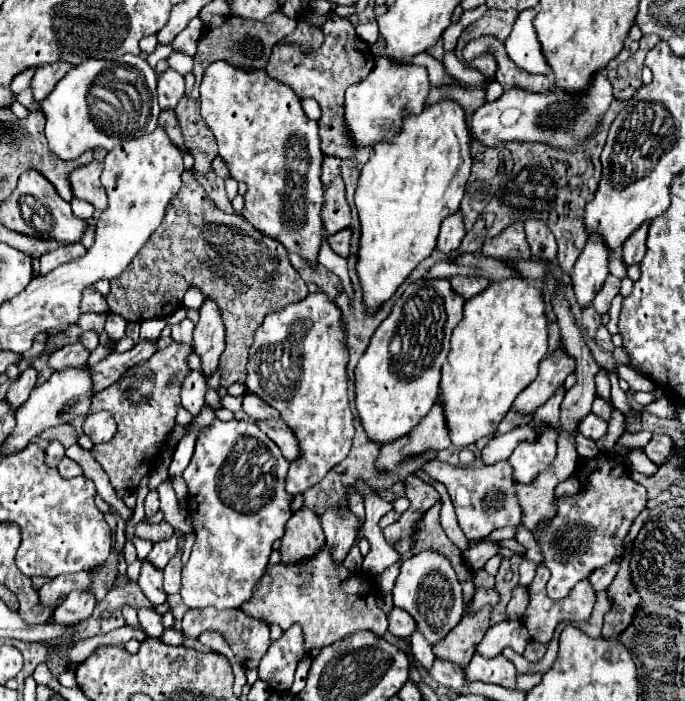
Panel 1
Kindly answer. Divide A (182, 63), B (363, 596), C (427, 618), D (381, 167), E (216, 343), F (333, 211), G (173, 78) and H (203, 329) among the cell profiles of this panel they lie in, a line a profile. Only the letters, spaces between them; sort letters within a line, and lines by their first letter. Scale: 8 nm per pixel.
A
B
C
D
E H
F
G

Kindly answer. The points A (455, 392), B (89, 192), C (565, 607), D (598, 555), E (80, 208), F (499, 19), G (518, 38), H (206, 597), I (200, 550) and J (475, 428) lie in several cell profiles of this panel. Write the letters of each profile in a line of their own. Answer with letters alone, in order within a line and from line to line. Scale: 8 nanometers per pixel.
A J
B
C
D
E
F
G
H I

